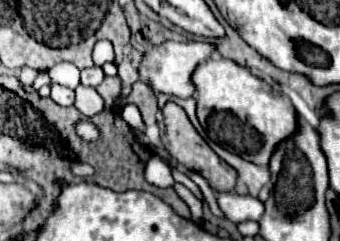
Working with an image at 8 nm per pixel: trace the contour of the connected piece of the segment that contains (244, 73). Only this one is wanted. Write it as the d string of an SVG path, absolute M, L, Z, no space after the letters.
M209 59L195 69L193 83L199 91L197 117L199 117L199 123L203 125L203 129L207 131L209 139L219 143L227 151L243 157L245 161L267 167L269 159L273 157L273 151L277 151L277 143L281 143L281 139L293 137L293 131L297 131L297 111L291 105L289 97L281 89L277 89L273 85L273 81L259 77L249 67L237 65L231 59Z

